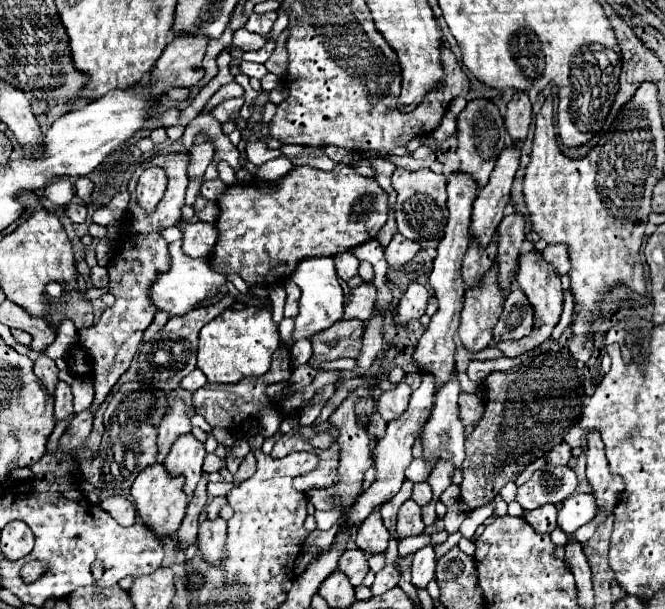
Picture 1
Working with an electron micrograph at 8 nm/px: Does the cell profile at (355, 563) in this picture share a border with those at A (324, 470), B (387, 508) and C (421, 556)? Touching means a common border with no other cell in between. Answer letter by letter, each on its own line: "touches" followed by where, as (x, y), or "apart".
A: apart
B: apart
C: apart

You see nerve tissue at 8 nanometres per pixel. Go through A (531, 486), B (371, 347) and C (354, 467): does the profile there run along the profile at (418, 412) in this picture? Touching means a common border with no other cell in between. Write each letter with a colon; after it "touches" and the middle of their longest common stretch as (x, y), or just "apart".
A: apart
B: apart
C: touches (352, 501)

